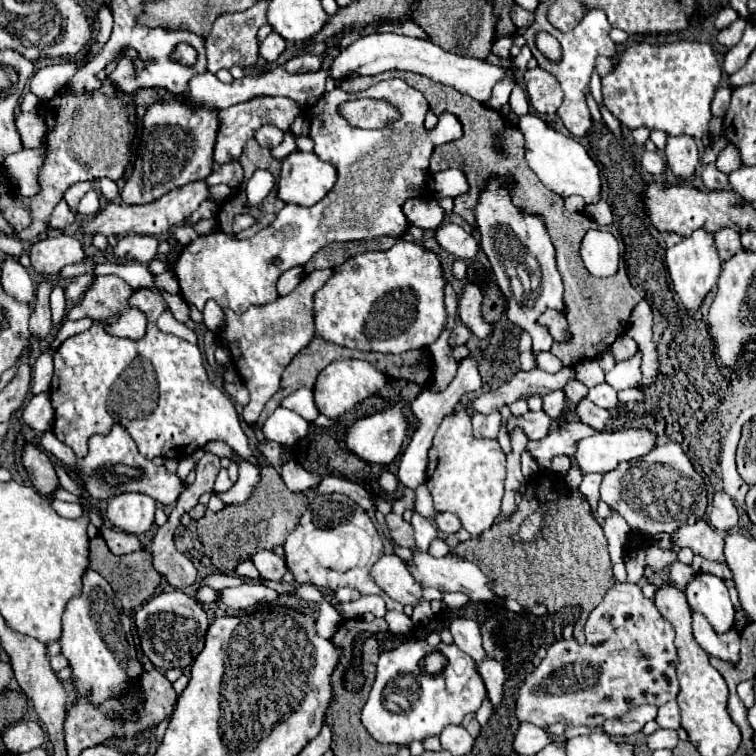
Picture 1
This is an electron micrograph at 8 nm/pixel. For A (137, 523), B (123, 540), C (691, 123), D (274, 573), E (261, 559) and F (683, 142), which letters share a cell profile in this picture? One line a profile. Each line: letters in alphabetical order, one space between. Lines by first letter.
A
B
C
D E
F

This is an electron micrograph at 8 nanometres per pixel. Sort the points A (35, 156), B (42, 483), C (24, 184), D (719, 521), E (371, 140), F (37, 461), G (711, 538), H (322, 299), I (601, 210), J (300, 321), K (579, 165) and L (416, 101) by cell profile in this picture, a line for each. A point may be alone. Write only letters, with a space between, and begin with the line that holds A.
A C
B F
D
E L
G
H
I
J
K

